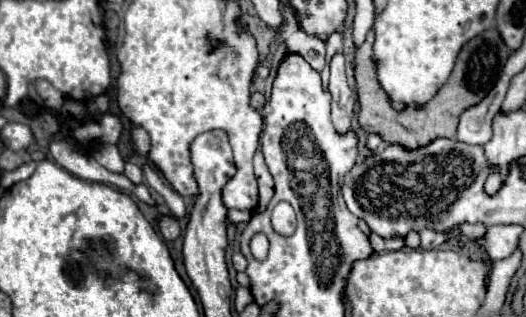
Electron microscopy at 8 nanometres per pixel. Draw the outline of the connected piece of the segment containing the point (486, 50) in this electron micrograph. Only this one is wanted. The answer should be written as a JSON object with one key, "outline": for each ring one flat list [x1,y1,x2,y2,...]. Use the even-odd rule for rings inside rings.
{"outline":[[371,28,365,42,361,44,361,48,355,54,355,64,357,64,355,82,357,82,357,92,359,92,359,104,361,104,357,120,367,132,377,132,383,136,385,142,389,142,389,144,397,142,411,150,425,146,427,142,431,142,435,138,453,138,455,130,457,130,459,114,465,108,483,100,483,96,497,82,501,68,509,56,509,48,507,48,507,44,503,44,499,30,489,28,487,32,481,32,479,36,475,36,461,48,451,78,425,106,407,104,407,108,395,110,395,108,391,108,391,100,387,100,387,92,383,92,383,88,379,88,379,80,375,80,375,60,371,60,373,42,375,42,375,30]]}

